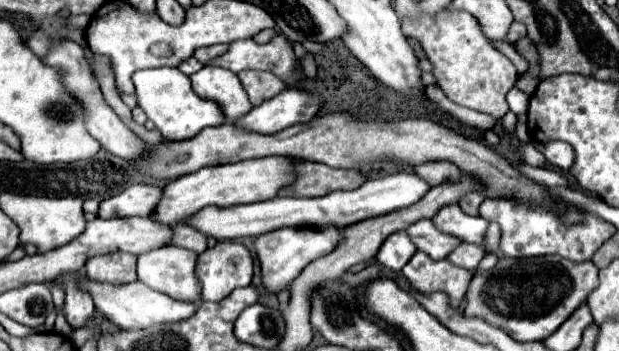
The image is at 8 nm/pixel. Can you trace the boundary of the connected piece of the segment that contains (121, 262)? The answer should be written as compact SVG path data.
M112 252L104 256L94 256L86 262L86 276L98 282L126 284L138 280L136 276L136 256L126 252Z

